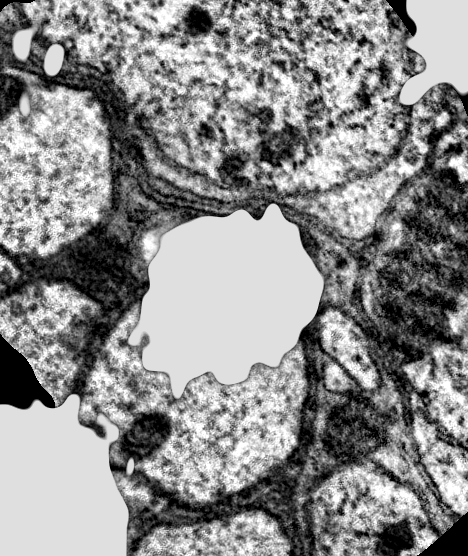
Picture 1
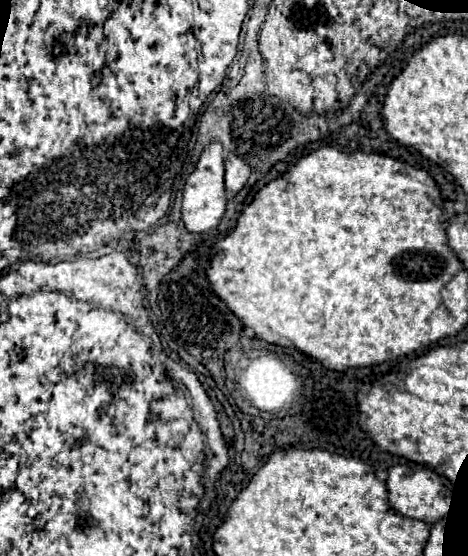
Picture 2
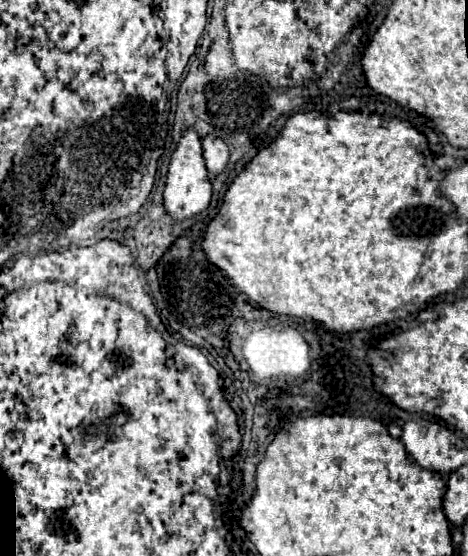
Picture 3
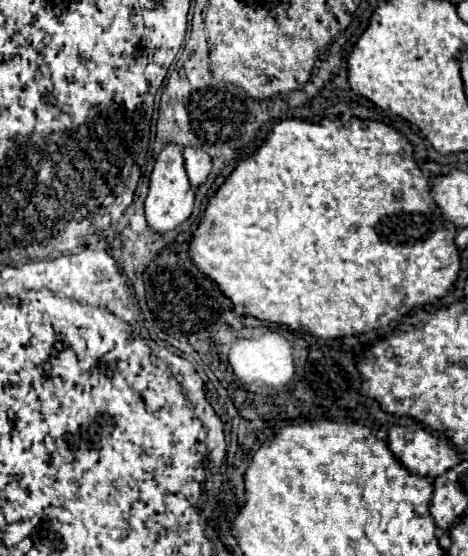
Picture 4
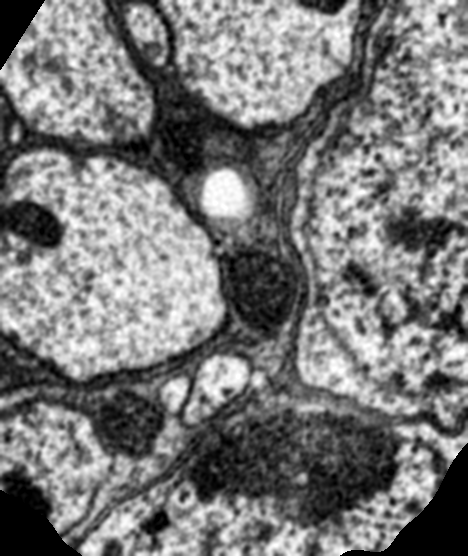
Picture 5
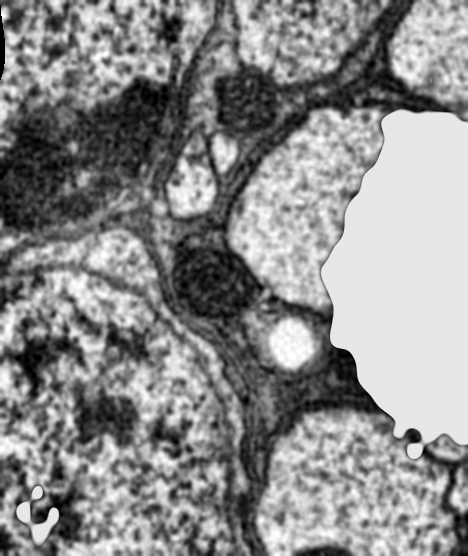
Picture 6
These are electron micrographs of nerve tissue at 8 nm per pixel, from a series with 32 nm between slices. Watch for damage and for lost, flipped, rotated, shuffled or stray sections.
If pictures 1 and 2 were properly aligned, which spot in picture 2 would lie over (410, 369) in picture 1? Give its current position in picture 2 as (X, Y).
(176, 126)

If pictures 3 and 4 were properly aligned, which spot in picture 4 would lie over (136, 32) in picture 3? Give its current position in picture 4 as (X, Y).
(115, 41)

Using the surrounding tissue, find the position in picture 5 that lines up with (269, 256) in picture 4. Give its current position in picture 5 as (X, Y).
(166, 280)

